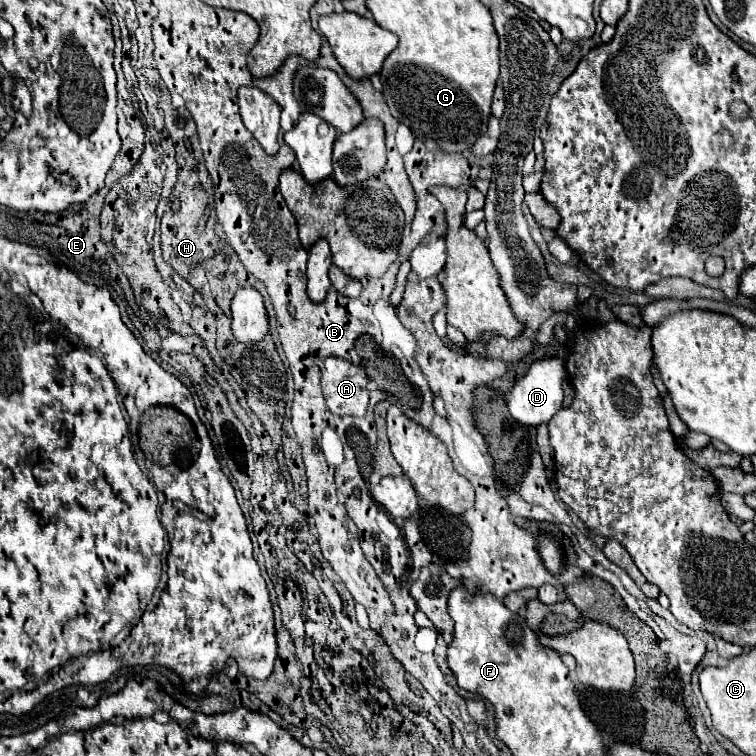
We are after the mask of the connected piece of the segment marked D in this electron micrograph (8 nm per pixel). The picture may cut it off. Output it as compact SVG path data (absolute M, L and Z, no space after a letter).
M541 360L533 362L529 372L515 382L511 392L507 394L507 408L511 416L523 424L523 426L539 426L543 422L549 422L555 412L563 406L563 378L567 376L565 364L559 360Z

